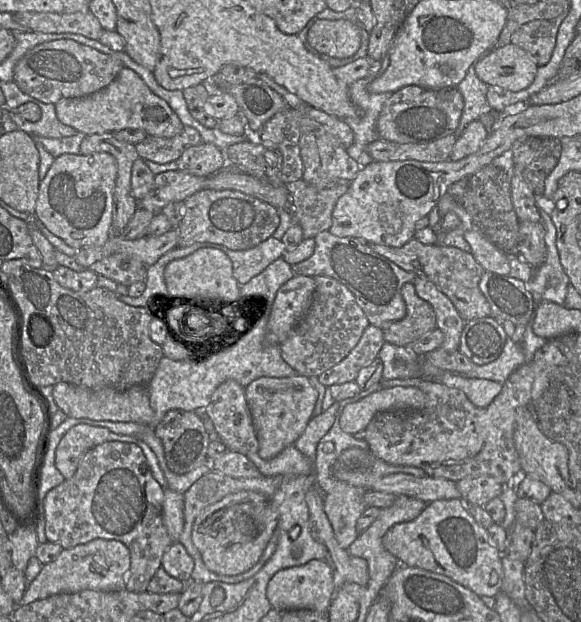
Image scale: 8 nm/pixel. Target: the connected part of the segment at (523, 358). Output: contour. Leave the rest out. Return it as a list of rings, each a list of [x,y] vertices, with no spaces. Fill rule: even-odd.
[[[531,319],[525,325],[522,342],[516,343],[508,338],[501,355],[495,361],[485,365],[476,365],[464,376],[488,379],[503,384],[518,367],[531,361],[535,352],[547,341],[548,339],[534,333]]]

